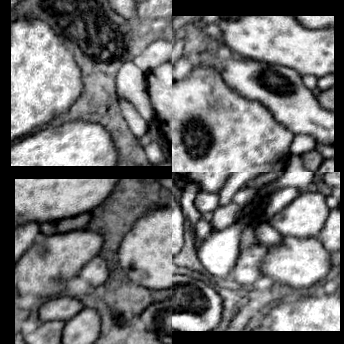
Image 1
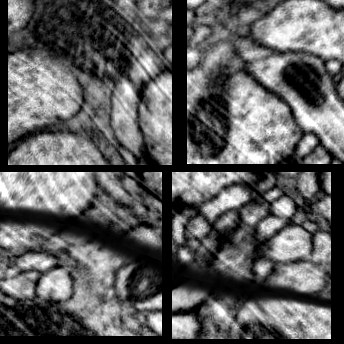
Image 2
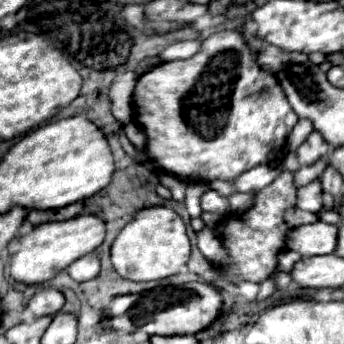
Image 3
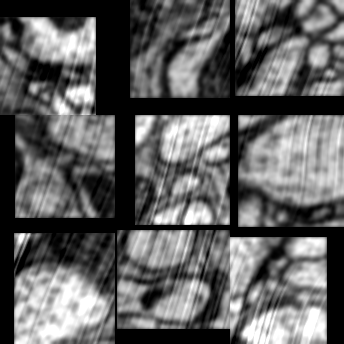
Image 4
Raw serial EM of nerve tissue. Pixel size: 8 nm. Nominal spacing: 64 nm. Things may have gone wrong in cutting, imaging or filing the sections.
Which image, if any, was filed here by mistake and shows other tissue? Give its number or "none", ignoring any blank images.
none

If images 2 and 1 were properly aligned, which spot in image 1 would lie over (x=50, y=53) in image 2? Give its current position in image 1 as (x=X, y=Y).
(x=56, y=28)

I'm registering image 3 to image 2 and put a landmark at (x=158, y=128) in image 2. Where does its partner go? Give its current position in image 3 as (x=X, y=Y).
(x=152, y=103)

